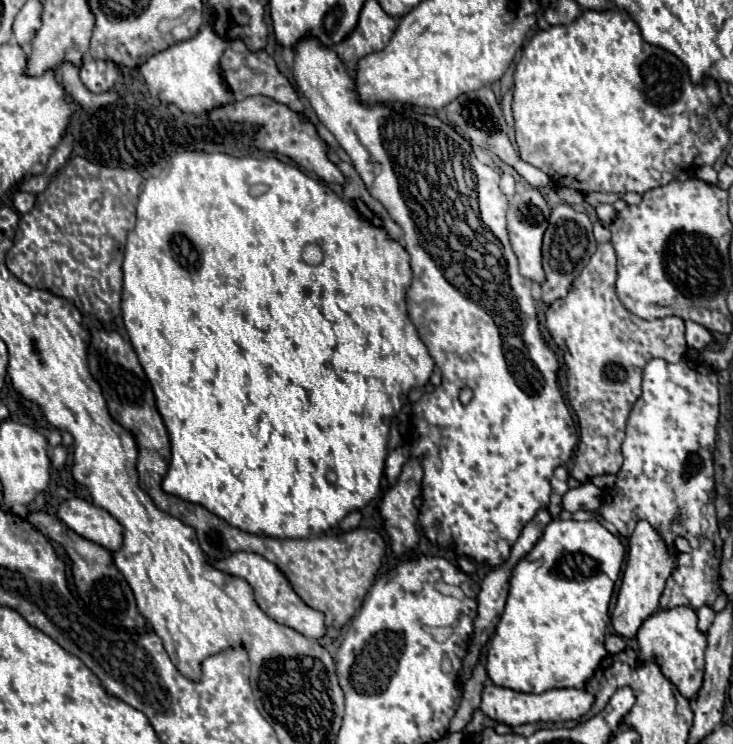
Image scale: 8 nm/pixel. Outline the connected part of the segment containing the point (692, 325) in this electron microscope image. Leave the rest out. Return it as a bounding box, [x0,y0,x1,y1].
[686,320,712,350]

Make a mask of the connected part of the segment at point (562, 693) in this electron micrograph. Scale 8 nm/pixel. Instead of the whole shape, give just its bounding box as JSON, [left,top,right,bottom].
[480,682,592,726]

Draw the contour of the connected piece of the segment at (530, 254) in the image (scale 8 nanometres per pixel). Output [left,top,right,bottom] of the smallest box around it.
[508,188,550,284]

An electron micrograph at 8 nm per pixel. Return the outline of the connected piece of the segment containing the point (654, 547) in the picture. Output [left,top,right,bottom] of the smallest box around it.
[612,520,676,638]

